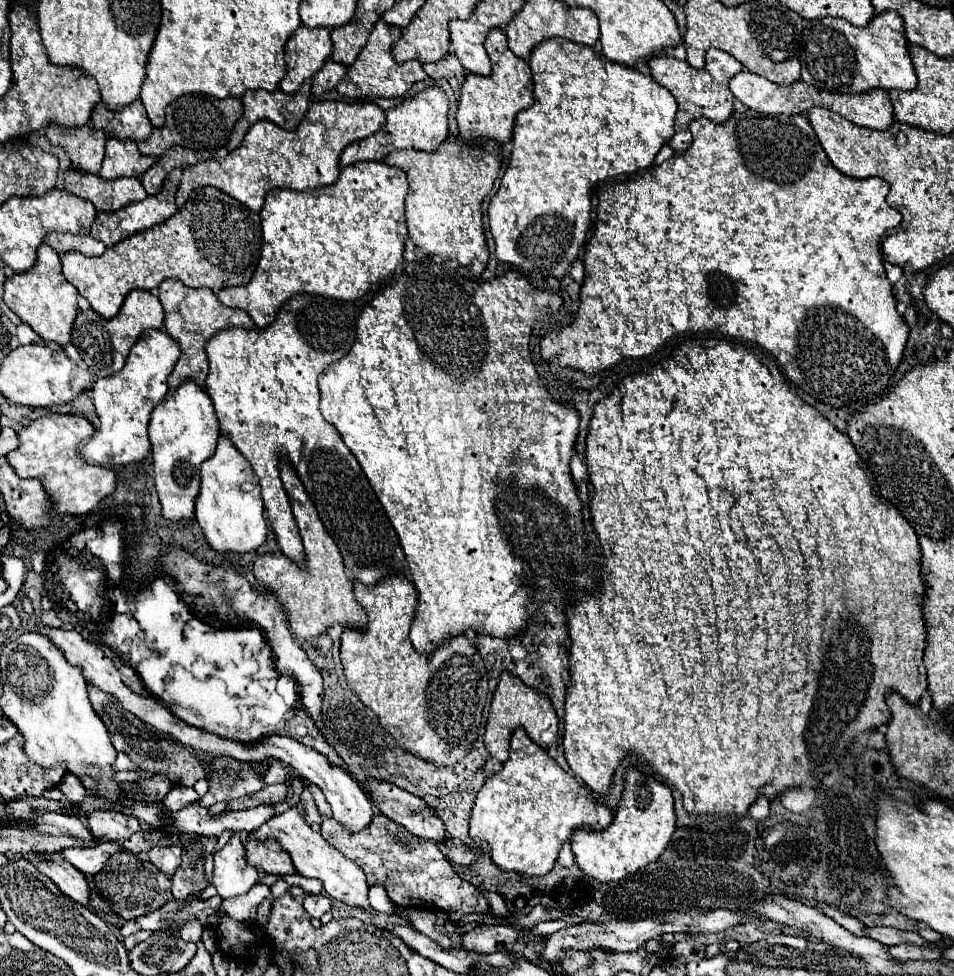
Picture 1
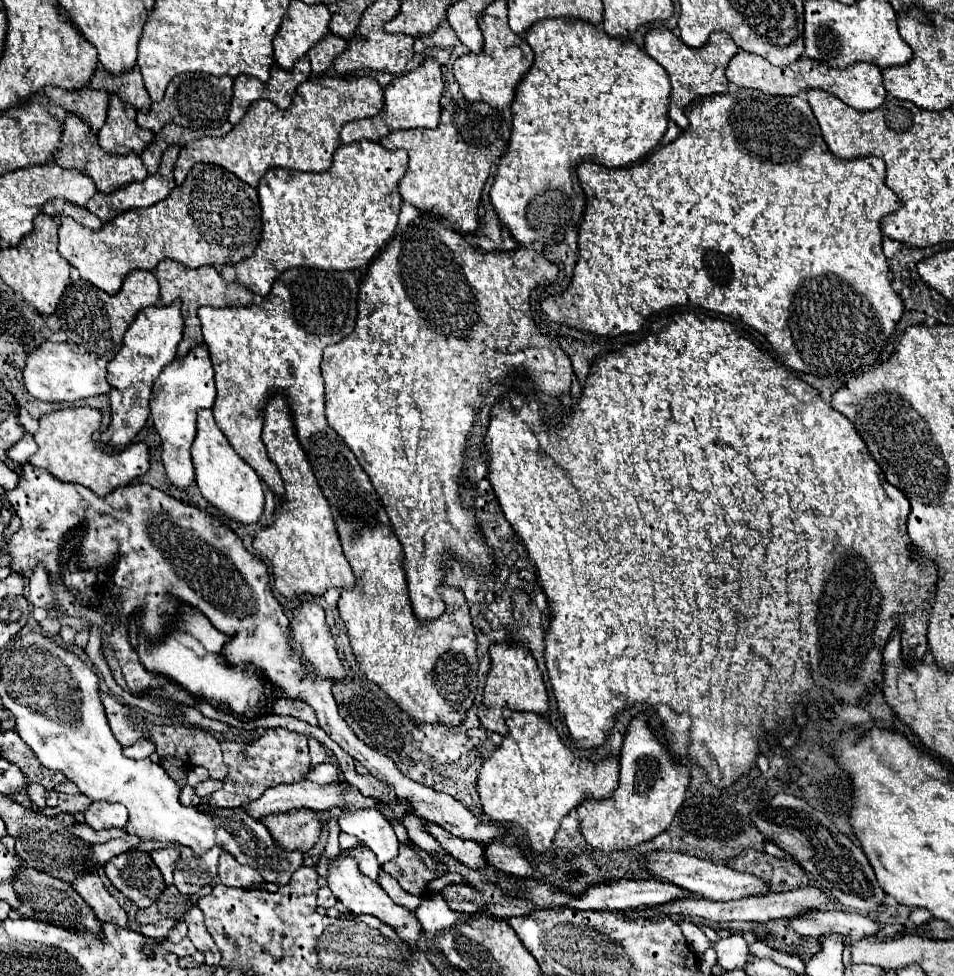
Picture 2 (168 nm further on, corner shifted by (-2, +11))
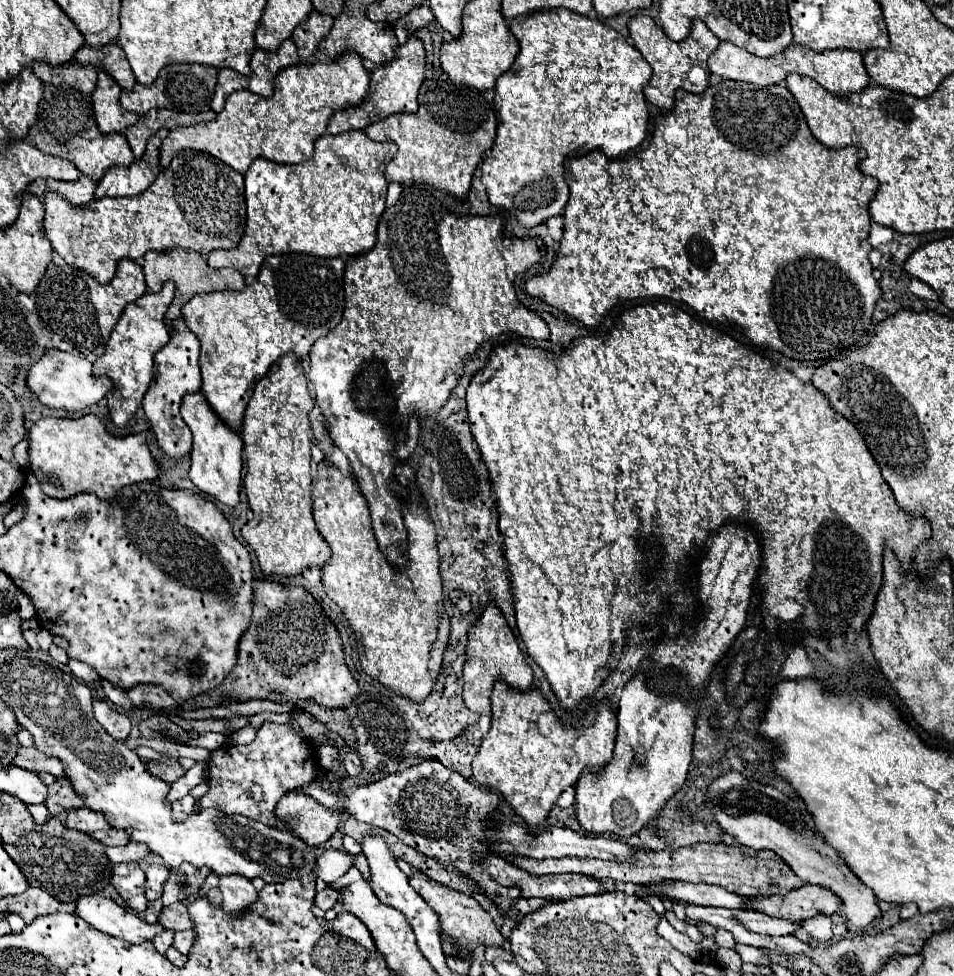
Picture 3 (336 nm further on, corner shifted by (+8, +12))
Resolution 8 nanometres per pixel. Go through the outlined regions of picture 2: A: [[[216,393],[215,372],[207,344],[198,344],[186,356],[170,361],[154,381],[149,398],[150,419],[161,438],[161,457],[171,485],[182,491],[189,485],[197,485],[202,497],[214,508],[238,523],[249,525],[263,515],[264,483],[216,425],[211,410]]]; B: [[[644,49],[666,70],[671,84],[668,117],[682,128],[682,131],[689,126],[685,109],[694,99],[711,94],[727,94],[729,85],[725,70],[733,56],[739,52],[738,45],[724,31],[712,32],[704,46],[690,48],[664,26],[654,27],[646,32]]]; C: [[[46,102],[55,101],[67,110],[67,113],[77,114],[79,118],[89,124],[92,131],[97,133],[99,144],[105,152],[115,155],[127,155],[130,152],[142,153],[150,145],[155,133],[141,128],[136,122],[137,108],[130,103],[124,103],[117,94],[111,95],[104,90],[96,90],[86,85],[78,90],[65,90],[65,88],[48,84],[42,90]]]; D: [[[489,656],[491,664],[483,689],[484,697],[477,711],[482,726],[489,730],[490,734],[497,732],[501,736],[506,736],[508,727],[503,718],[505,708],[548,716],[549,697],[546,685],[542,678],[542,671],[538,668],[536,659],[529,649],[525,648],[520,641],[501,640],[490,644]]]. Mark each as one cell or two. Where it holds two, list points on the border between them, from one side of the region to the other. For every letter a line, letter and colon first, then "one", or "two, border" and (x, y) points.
A: two, border (210, 409), (200, 408), (195, 413), (196, 433), (190, 448), (194, 483)
B: one
C: two, border (110, 94), (108, 96), (105, 122), (97, 132)
D: one

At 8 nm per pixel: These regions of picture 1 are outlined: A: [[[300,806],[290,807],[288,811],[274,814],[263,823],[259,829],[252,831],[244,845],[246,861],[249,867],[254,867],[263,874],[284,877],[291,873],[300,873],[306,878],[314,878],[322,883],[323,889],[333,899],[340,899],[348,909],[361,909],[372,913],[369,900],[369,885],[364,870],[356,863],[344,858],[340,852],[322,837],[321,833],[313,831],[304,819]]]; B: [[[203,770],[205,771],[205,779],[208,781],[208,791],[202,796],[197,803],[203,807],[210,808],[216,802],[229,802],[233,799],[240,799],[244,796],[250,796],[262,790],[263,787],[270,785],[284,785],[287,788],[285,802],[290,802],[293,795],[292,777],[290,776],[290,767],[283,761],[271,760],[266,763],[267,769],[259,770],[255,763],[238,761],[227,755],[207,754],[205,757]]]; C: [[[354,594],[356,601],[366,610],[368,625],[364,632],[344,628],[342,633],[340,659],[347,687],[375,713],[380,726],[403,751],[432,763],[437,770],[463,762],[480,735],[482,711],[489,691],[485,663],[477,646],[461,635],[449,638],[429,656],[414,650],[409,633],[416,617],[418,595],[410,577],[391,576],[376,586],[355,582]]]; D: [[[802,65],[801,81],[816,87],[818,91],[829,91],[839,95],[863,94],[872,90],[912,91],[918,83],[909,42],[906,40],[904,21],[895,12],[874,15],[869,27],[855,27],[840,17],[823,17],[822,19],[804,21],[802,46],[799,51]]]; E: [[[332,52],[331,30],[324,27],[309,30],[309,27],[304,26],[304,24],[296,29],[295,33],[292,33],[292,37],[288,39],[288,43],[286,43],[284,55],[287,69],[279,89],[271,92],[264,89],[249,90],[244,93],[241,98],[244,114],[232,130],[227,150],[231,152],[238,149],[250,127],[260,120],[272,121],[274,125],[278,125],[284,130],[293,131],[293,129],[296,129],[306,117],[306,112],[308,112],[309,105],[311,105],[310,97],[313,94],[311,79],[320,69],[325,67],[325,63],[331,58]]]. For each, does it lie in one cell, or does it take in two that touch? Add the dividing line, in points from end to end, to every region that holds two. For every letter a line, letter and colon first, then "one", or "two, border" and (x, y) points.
A: two, border (250, 838), (255, 838), (261, 842), (274, 840), (290, 857), (296, 872)
B: one
C: one
D: one
E: two, border (310, 80), (307, 80), (291, 94), (279, 89)

